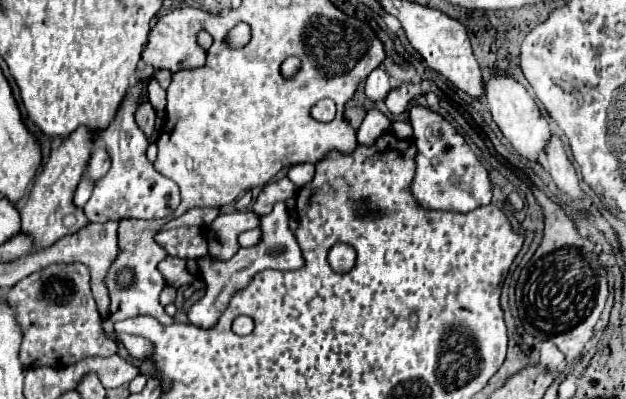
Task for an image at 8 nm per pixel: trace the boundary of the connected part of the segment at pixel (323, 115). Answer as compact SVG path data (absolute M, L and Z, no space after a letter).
M322 99L314 108L312 108L312 116L317 121L330 122L336 115L336 105L331 99Z

